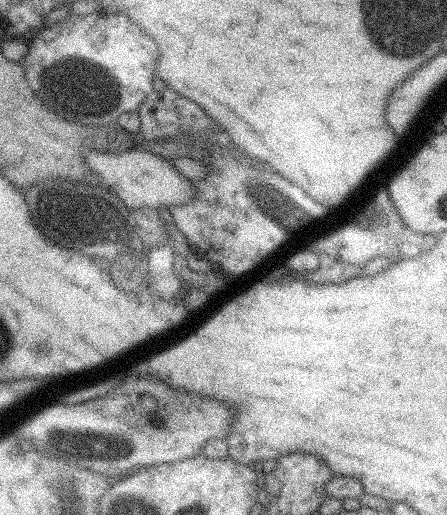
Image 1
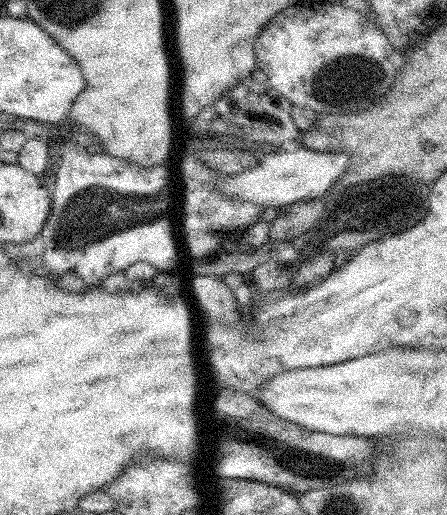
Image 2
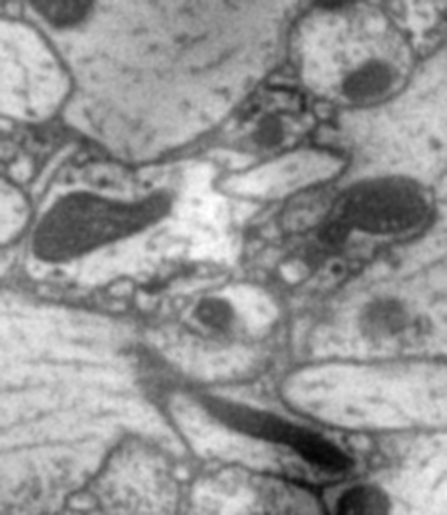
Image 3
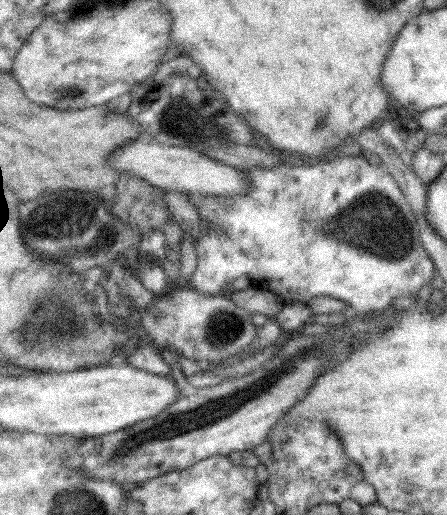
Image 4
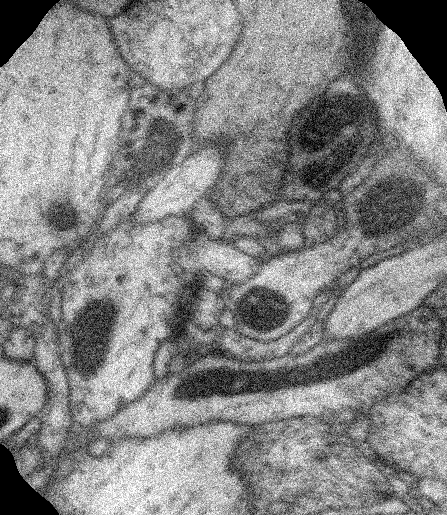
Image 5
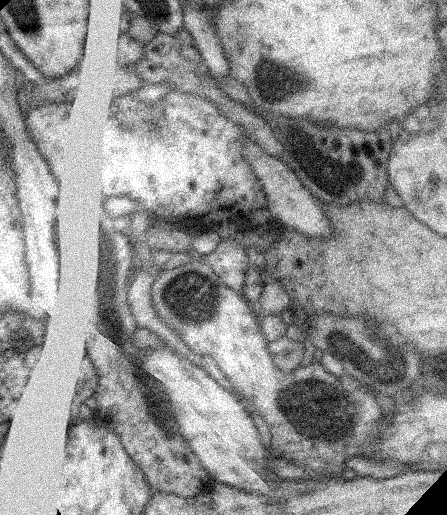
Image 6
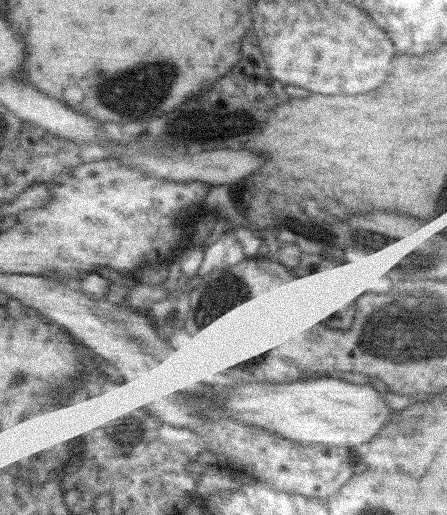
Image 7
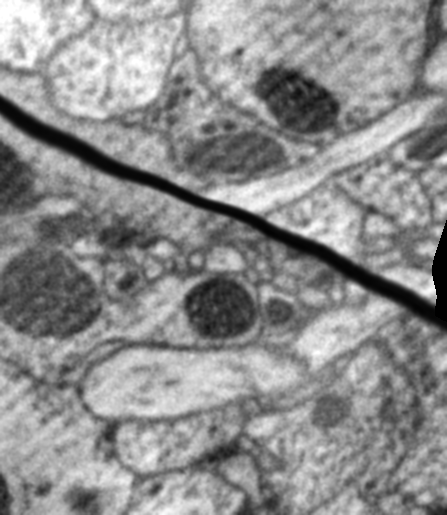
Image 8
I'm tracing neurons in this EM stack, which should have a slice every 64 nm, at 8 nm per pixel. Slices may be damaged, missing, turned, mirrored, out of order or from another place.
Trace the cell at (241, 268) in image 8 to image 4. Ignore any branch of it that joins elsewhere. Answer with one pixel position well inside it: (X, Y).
(317, 232)

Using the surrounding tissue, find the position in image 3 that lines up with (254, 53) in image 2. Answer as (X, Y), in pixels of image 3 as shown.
(291, 50)

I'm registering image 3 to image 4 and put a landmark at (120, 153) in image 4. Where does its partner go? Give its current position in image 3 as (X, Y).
(320, 161)

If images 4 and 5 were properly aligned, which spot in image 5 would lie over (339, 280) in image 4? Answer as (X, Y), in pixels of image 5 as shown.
(144, 338)

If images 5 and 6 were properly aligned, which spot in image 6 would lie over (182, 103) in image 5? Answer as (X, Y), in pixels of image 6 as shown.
(380, 191)

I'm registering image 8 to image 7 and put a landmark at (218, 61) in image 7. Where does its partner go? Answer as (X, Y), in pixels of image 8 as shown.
(216, 81)

